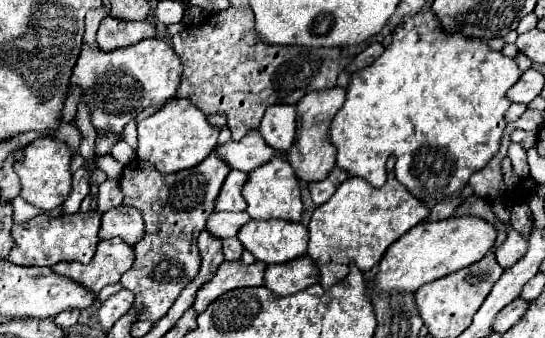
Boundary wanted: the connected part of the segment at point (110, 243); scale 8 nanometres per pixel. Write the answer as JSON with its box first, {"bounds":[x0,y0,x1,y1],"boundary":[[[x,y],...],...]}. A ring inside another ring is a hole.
{"bounds":[52,238,134,294],"boundary":[[[120,238],[102,240],[96,248],[94,258],[90,264],[80,262],[60,262],[52,266],[56,274],[68,276],[74,282],[90,288],[98,294],[104,286],[120,282],[122,274],[130,270],[134,264],[134,250]]]}

